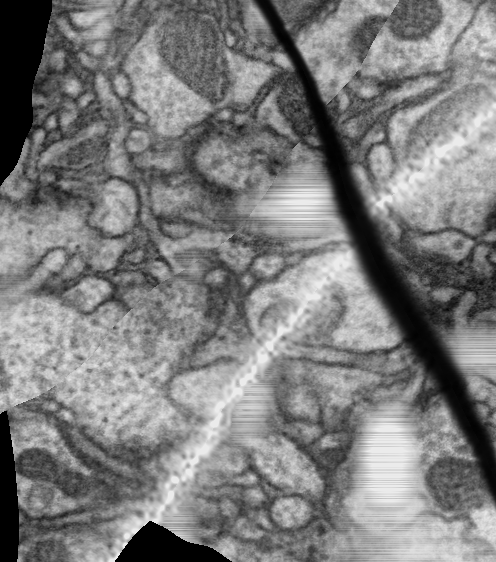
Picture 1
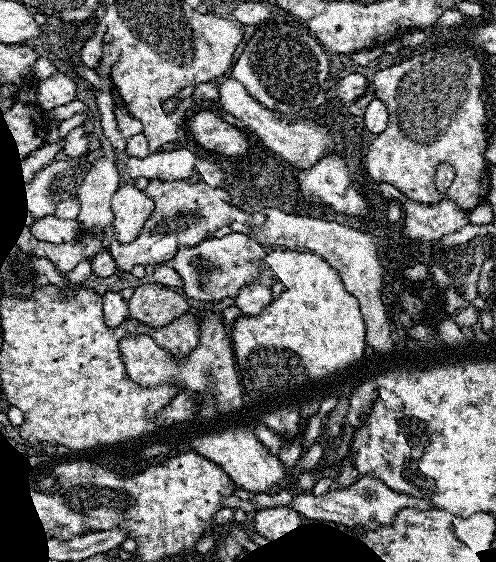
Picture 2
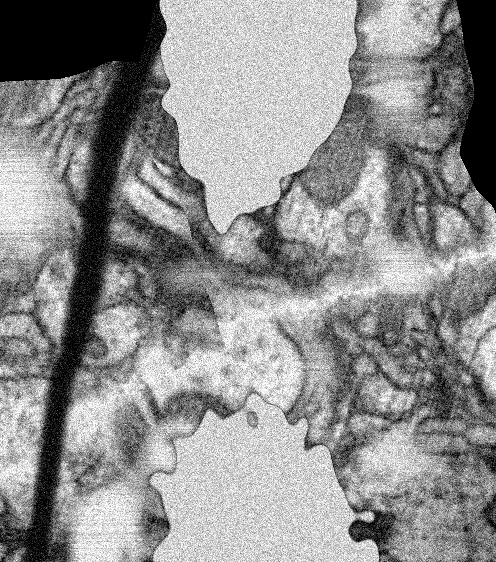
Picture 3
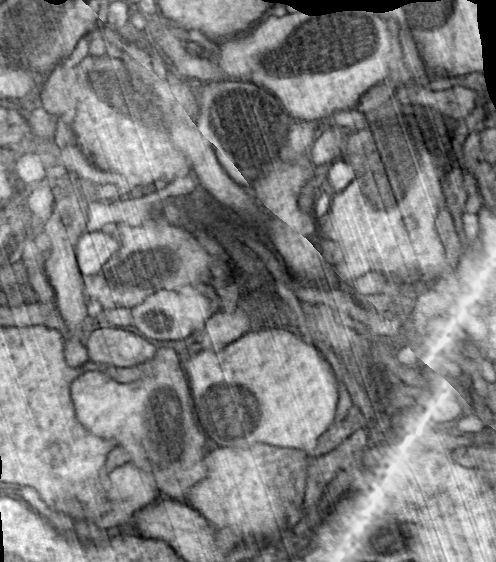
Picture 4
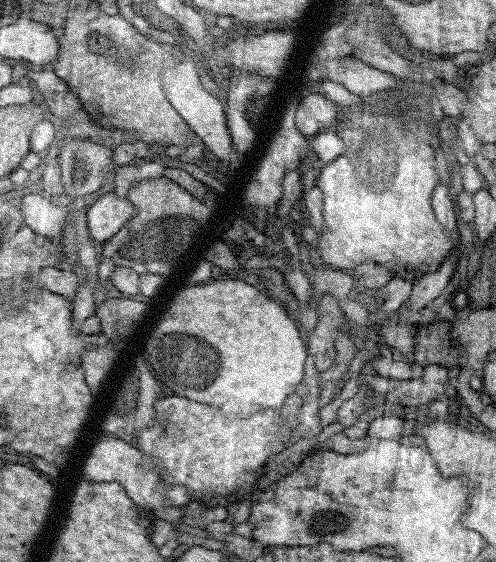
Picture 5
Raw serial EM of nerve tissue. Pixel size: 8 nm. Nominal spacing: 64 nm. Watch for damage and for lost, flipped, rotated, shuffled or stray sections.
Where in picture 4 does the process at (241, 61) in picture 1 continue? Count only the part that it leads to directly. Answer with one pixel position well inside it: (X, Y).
(123, 112)

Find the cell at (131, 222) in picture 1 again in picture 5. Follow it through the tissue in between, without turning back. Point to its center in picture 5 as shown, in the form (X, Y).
(106, 218)

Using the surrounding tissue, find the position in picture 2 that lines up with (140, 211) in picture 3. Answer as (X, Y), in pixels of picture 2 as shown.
(228, 109)

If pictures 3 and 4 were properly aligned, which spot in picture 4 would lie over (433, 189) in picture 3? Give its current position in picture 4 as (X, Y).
(483, 202)

